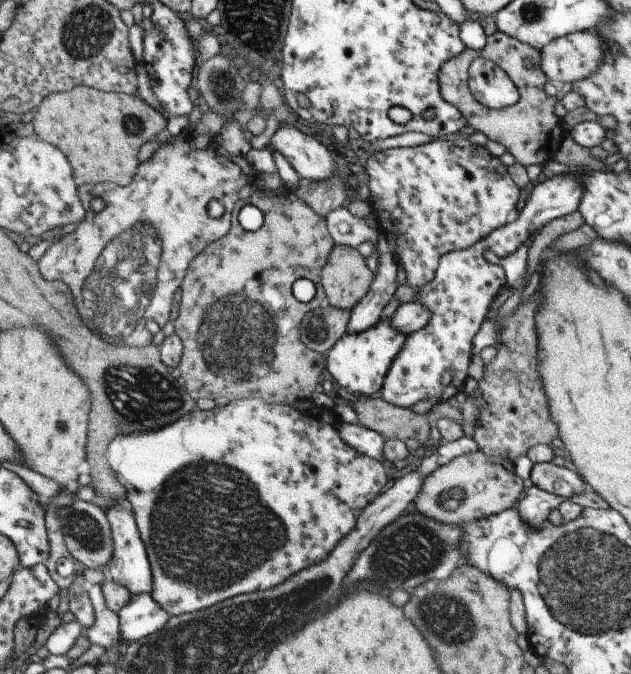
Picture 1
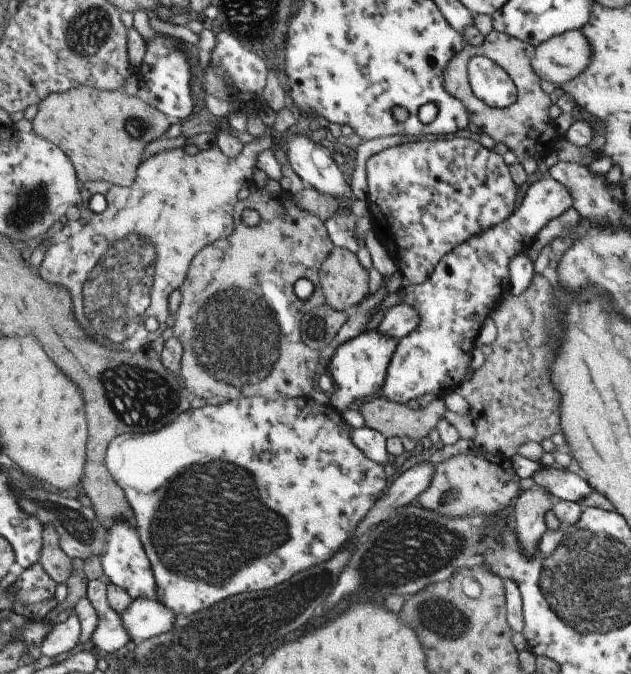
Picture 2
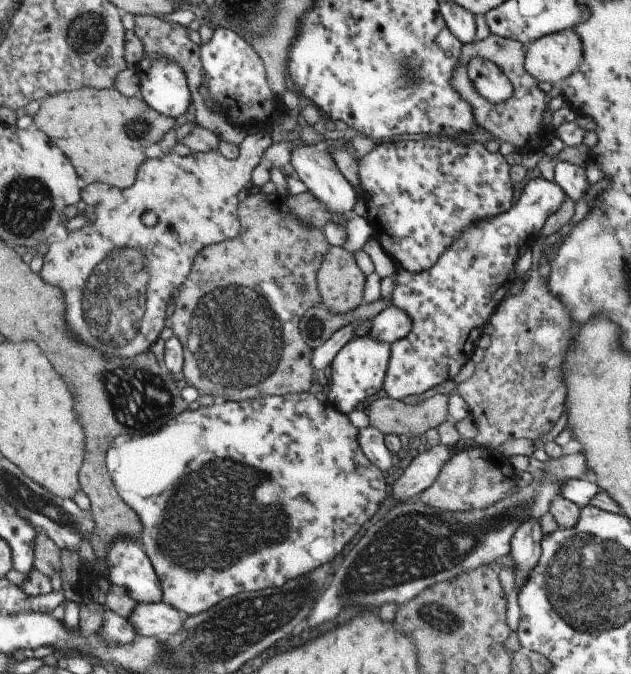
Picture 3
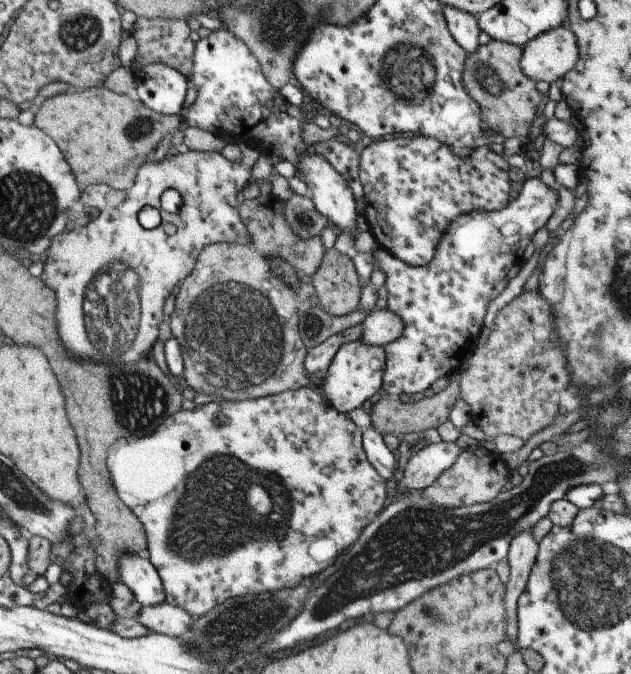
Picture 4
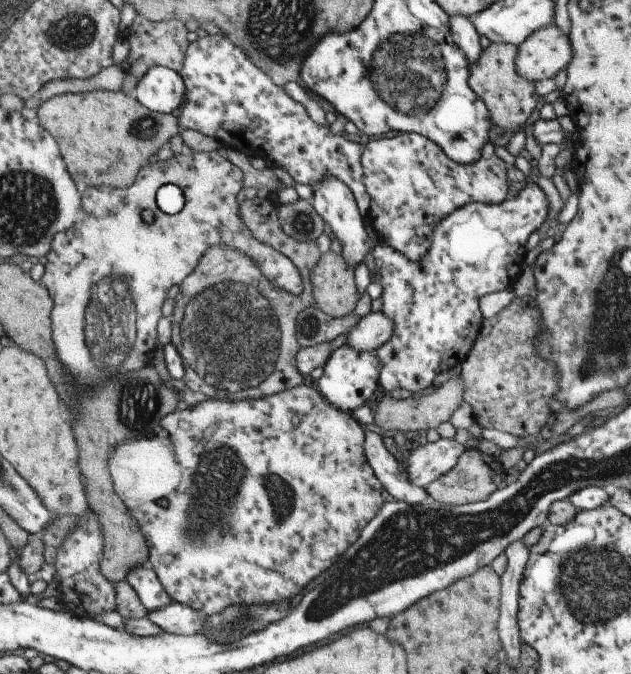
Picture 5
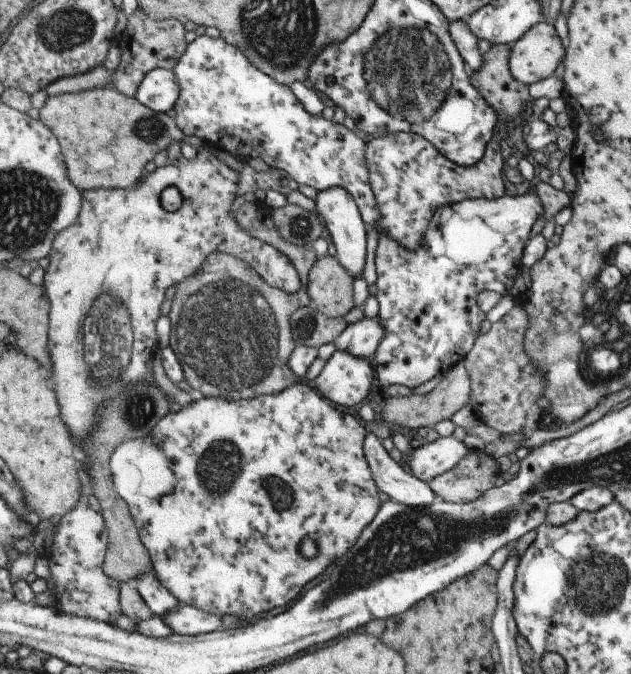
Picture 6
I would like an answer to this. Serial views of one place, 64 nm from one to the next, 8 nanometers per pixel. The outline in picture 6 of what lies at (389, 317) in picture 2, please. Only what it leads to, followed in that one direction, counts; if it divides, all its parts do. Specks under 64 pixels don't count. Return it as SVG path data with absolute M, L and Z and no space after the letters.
M377 316L363 317L348 324L334 340L336 350L345 350L357 358L365 358L373 364L374 352L383 338L383 326Z

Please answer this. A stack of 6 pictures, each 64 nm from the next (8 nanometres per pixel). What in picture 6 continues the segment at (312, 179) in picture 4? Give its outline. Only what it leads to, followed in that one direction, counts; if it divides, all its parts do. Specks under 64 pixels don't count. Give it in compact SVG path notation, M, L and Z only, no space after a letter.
M331 186L327 190L316 192L315 198L312 199L315 203L315 211L324 220L325 228L329 232L331 242L336 250L336 259L339 264L347 270L349 276L361 276L363 272L363 264L365 264L365 225L359 210L350 198L349 194L339 188L339 186Z

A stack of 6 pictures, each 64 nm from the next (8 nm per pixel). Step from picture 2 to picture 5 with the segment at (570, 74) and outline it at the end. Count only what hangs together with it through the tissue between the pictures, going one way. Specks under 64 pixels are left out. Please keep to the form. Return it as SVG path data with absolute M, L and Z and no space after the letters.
M551 23L535 30L517 45L515 70L529 82L551 80L557 72L569 66L571 58L569 38Z

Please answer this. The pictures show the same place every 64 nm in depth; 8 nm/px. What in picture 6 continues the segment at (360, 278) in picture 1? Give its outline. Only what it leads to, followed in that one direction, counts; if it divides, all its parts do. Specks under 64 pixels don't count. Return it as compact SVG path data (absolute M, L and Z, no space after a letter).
M329 254L316 259L308 272L311 306L330 319L342 318L353 308L353 277Z

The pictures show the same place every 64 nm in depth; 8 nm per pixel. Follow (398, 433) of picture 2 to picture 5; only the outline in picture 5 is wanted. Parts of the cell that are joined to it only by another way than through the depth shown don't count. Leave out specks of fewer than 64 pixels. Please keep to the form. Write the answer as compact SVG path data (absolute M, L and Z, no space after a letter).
M455 376L443 384L440 384L437 389L431 394L419 394L417 399L410 396L407 399L397 400L383 394L377 403L374 404L372 410L373 424L385 430L396 432L405 432L405 430L427 430L428 428L437 428L442 422L449 421L449 418L463 401L463 380L460 376Z

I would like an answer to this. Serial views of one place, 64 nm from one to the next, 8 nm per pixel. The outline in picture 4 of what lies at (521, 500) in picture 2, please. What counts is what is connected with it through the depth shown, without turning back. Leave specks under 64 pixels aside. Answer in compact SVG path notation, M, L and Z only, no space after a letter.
M532 528L515 534L509 542L507 562L509 576L505 582L503 606L505 606L505 634L509 642L516 644L516 602L520 592L527 582L529 571L537 556L538 543L533 539Z

